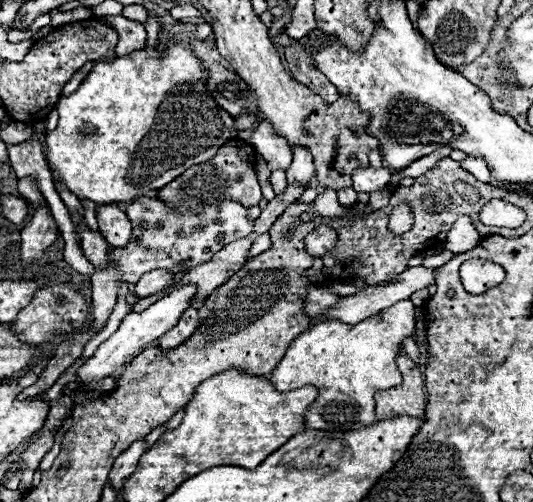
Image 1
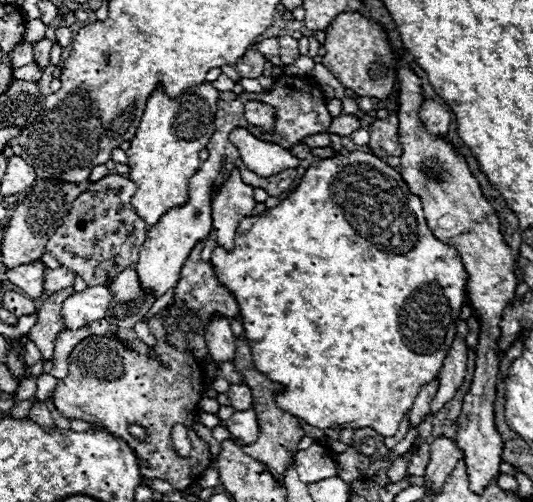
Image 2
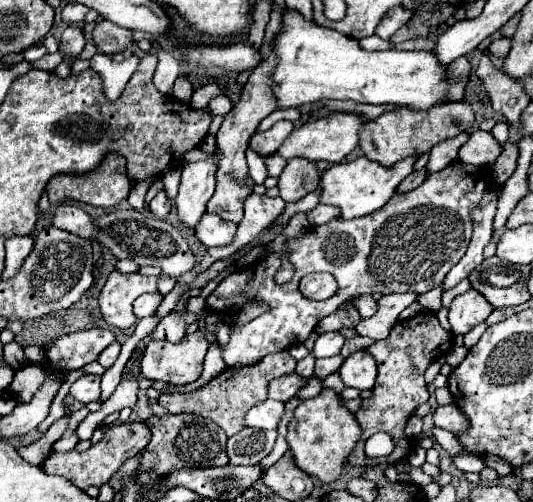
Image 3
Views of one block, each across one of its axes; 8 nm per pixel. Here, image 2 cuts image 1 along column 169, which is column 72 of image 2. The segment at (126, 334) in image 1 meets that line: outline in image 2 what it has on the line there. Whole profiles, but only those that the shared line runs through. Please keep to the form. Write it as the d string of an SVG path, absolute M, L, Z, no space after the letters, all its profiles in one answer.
M108 286L86 288L84 292L74 292L68 300L64 300L64 324L68 330L82 328L94 320L102 320L108 304L112 300Z

